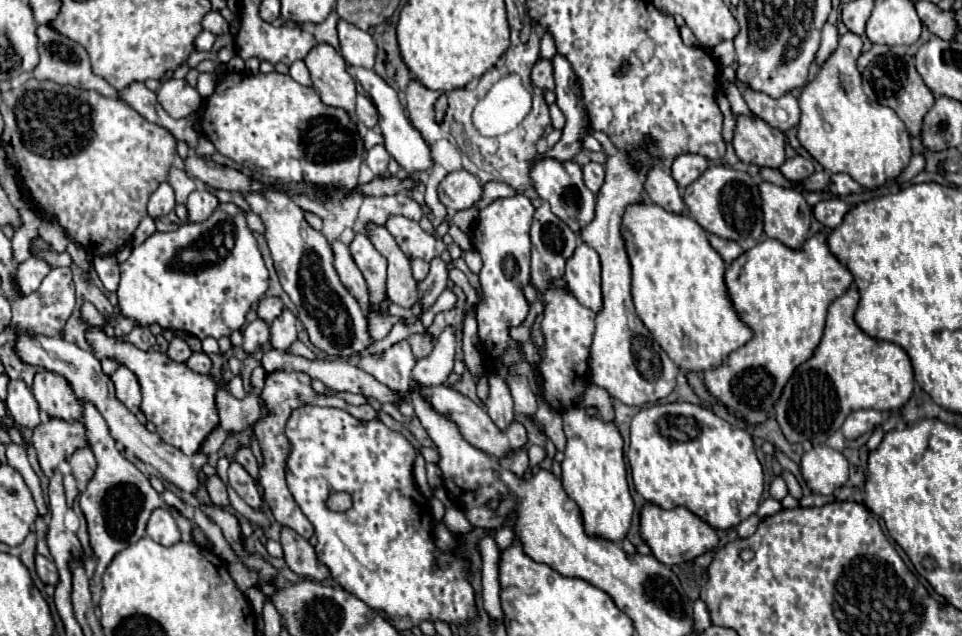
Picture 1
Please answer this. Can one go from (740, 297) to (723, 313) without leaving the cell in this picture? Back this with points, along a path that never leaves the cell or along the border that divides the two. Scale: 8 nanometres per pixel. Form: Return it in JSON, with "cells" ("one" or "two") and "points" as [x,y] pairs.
{"cells":"two","points":[[702,374],[704,370],[719,366],[732,352],[747,344],[753,336],[752,330],[740,320],[728,298],[724,282],[726,266]]}

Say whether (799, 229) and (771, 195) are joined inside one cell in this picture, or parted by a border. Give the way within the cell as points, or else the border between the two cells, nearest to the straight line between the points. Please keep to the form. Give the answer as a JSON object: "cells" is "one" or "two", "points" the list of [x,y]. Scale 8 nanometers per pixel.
{"cells":"one","points":[[786,207]]}

